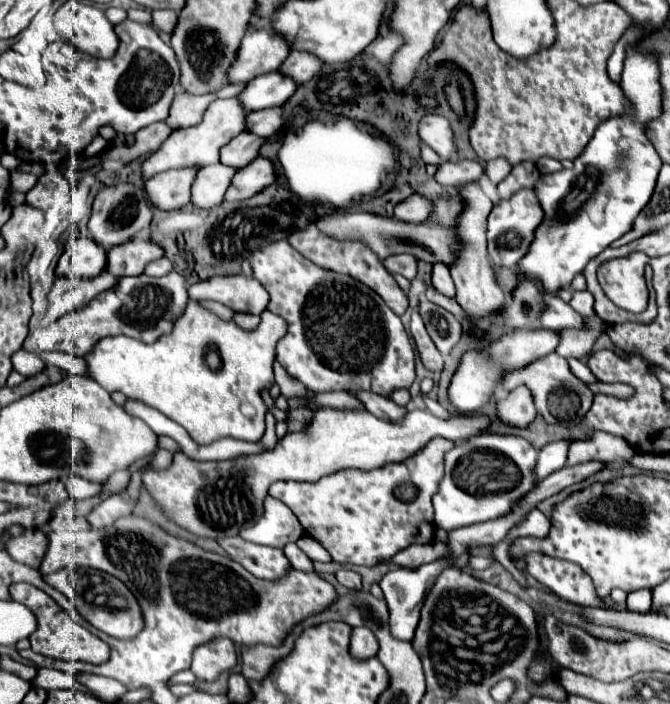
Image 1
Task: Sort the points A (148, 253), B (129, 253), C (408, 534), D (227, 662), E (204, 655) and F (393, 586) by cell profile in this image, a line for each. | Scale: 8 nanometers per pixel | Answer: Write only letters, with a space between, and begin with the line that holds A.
A B
C
D E
F

